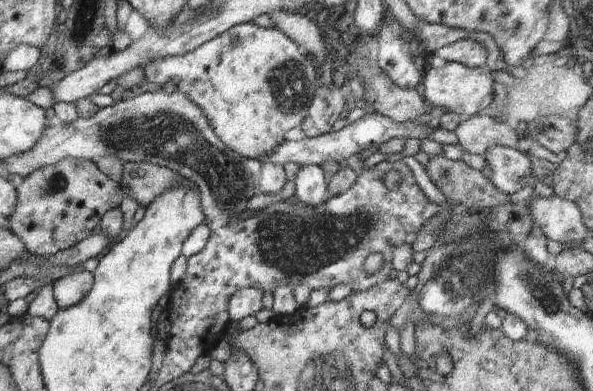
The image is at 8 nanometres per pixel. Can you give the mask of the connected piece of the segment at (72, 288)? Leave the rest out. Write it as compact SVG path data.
M74 272L53 283L53 296L59 309L75 306L86 297L93 286L93 272Z

